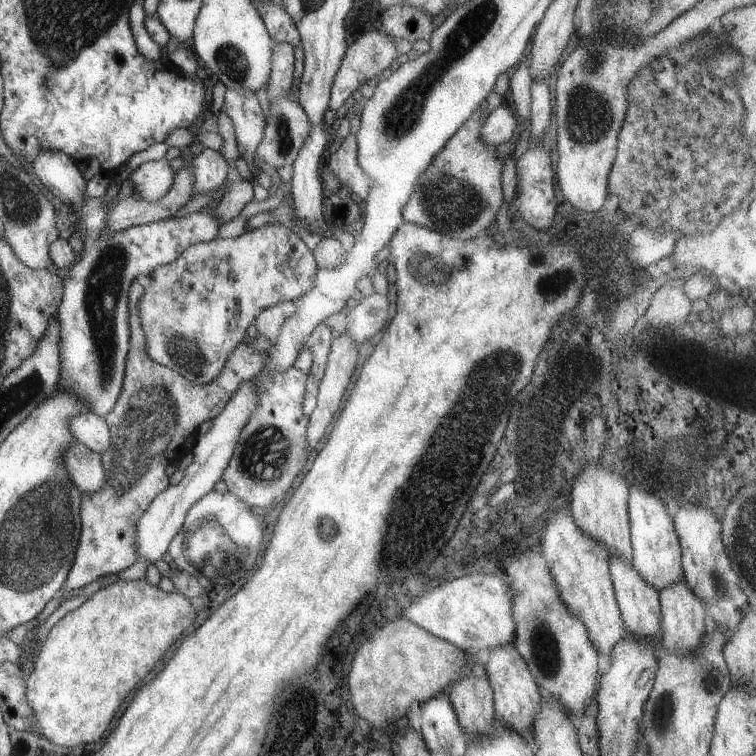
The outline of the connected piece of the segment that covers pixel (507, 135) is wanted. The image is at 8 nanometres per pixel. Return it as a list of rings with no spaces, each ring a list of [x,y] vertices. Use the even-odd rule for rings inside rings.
[[[506,101],[489,114],[480,128],[479,138],[484,145],[499,147],[508,143],[517,125],[515,110]]]

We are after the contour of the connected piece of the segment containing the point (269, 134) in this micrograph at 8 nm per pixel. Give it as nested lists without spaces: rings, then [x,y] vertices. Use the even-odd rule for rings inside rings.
[[[287,96],[278,97],[270,101],[268,108],[268,118],[265,118],[265,130],[262,141],[257,147],[258,160],[274,168],[293,165],[296,161],[298,152],[305,144],[309,134],[310,124],[306,112],[302,106],[294,100],[289,100]]]

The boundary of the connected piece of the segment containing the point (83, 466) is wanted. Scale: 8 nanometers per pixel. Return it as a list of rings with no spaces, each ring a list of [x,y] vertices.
[[[76,441],[64,450],[62,462],[68,470],[68,476],[82,493],[98,492],[106,484],[106,470],[101,455],[81,442]]]

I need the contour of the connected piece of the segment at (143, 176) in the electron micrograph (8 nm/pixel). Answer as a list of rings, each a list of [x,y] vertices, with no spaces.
[[[165,157],[158,161],[147,161],[137,170],[134,170],[134,172],[132,172],[132,176],[129,177],[132,181],[134,192],[139,193],[144,200],[148,201],[158,201],[160,198],[166,196],[166,194],[172,189],[177,174],[177,172],[172,170],[172,166],[170,166],[169,161],[170,160]]]

